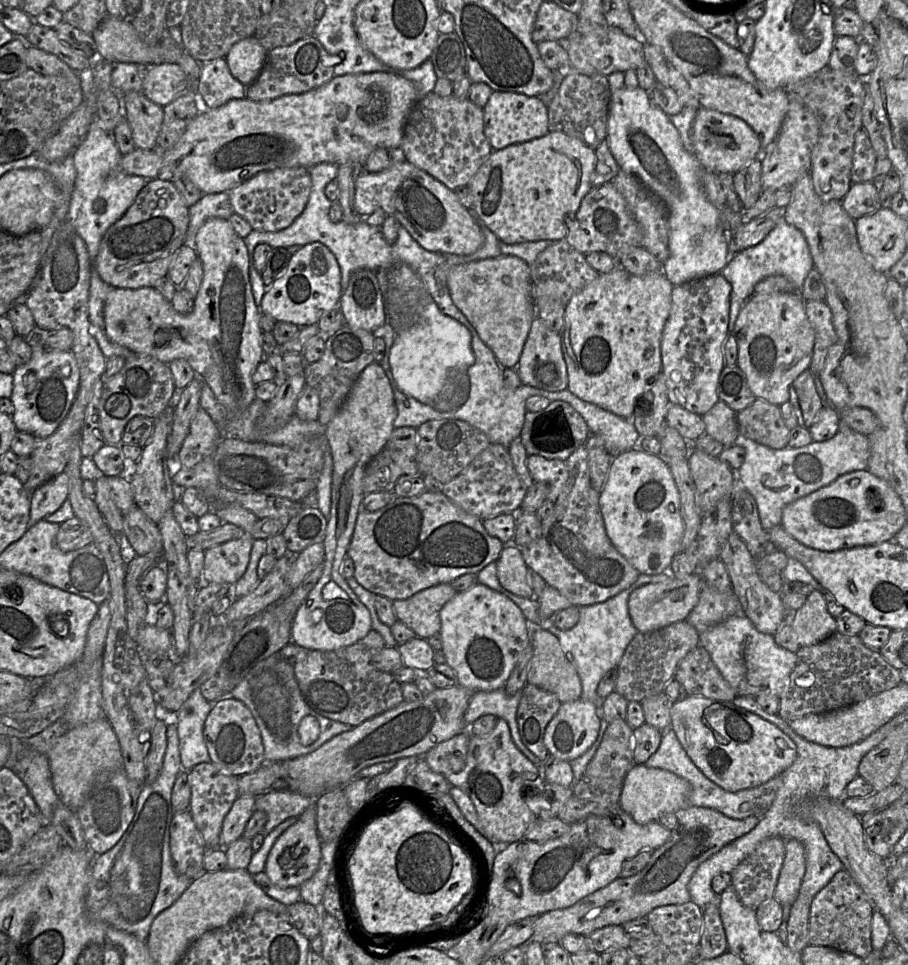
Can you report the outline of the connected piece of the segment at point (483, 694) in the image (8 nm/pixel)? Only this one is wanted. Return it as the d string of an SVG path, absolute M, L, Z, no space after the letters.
M504 689L473 692L464 714L465 730L470 732L470 726L486 714L506 720L513 742L541 773L542 761L524 745L519 734L516 715L520 700L521 691L514 695L508 695Z

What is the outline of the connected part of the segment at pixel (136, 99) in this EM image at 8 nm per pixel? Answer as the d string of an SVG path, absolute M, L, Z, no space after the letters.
M130 91L120 98L136 148L154 149L162 127L163 107L149 100L143 92Z

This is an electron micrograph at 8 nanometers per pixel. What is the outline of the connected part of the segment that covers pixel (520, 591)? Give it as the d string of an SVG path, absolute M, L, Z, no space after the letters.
M519 547L504 548L496 563L497 577L506 590L523 598L534 597L528 583L529 568Z

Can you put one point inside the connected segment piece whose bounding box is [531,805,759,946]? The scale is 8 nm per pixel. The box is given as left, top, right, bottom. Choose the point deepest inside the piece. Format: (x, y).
(701, 832)

